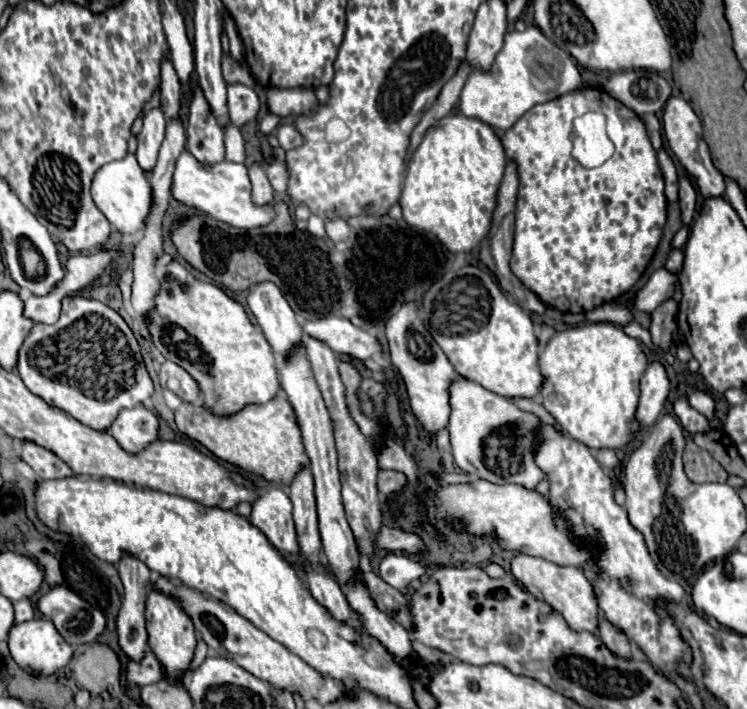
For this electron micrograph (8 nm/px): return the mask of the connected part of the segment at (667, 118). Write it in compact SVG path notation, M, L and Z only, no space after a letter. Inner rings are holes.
M671 96L667 100L665 110L663 110L663 130L665 130L665 136L669 140L671 150L679 158L679 162L685 166L685 170L691 176L695 176L703 198L725 198L727 200L727 196L725 196L725 178L723 178L721 172L717 172L717 168L711 162L709 148L703 140L703 128L701 128L699 116L693 112L693 108L683 98Z

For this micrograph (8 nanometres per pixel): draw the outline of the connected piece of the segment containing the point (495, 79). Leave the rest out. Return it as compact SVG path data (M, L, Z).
M527 26L523 32L513 30L505 34L505 44L487 74L469 74L461 92L461 112L465 116L479 118L493 128L509 130L533 106L573 92L579 84L581 74L569 54L557 48L537 26Z

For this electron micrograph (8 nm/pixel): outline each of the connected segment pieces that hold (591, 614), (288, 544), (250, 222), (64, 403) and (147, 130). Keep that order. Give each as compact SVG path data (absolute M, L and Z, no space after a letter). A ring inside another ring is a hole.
M517 554L511 560L511 572L535 598L545 600L557 612L561 612L571 628L589 630L589 632L597 630L599 606L597 606L597 598L595 598L595 588L593 588L591 578L583 570L565 570L563 566L551 564L543 558Z
M271 488L261 492L251 506L251 524L255 524L281 552L297 554L299 546L293 524L293 504L289 496L279 488Z
M183 152L177 160L171 194L175 200L195 208L197 212L209 214L211 218L227 222L235 228L261 228L261 226L271 224L277 216L275 202L269 202L263 206L253 204L251 180L247 176L245 164L235 164L235 162L223 160L215 166L205 166L205 164L199 164L189 152Z
M69 296L55 324L35 324L25 338L17 370L25 386L95 430L107 430L119 410L133 408L153 394L141 348L127 322L99 300Z
M159 108L149 110L147 116L143 118L143 130L139 134L139 148L135 152L137 162L143 168L143 172L151 172L157 164L159 148L165 138L165 126L167 122Z

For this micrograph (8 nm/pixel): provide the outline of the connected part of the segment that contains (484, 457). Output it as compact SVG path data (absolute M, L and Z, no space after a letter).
M453 378L449 384L449 434L453 446L453 458L461 470L485 478L495 484L515 482L525 488L535 488L547 474L535 464L539 450L541 418L533 412L521 410L515 402L487 392L481 384L467 378Z

